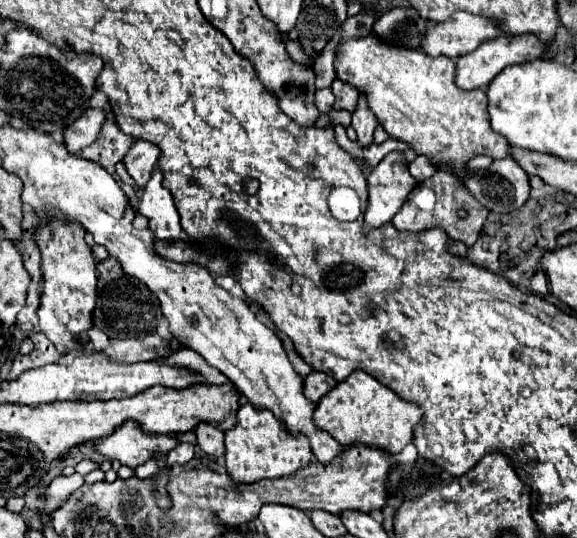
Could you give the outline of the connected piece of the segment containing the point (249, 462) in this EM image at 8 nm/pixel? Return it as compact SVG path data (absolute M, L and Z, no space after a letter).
M246 403L238 409L236 425L226 431L226 453L224 465L228 475L236 483L256 483L260 479L288 477L312 461L312 451L308 437L288 433L284 421L276 419L268 409L256 409L252 403Z

